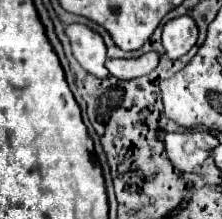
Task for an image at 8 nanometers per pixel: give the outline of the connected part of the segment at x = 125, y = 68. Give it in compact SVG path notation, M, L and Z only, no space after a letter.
M147 52L139 58L131 58L131 60L107 60L105 66L111 72L111 76L119 78L119 80L133 80L139 76L145 76L149 72L153 72L159 64L159 54L157 52Z

